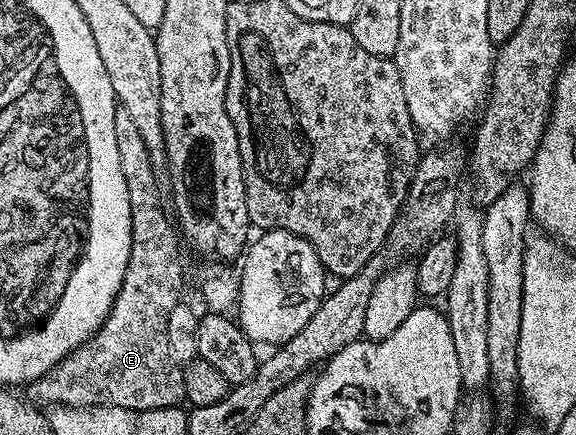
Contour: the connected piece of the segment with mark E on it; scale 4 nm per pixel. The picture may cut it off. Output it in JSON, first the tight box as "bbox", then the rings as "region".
{"bbox":[24,112,185,410],"region":[[[116,112],[116,149],[120,151],[120,168],[124,172],[124,184],[128,184],[132,218],[132,248],[128,256],[128,268],[120,284],[114,306],[108,312],[98,333],[93,334],[80,348],[76,348],[60,364],[56,364],[44,376],[25,387],[24,394],[31,403],[50,402],[64,406],[119,406],[125,410],[159,410],[174,408],[185,399],[185,386],[180,380],[179,367],[168,356],[168,316],[172,308],[180,305],[178,293],[182,290],[182,258],[178,255],[179,233],[171,215],[162,207],[162,194],[158,191],[158,178],[154,175],[156,163],[144,148],[144,139],[136,132],[136,123],[128,112]]]}

